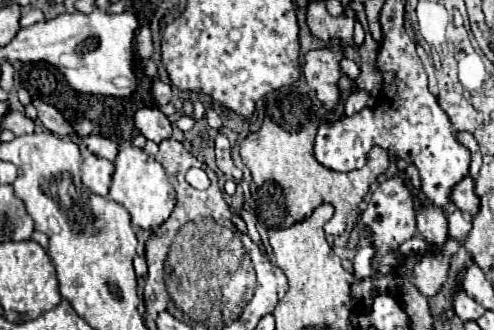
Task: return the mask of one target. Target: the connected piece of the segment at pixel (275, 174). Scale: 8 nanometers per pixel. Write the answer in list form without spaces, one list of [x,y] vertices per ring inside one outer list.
[[[282,89],[266,95],[266,117],[262,127],[256,133],[248,133],[248,137],[240,143],[240,157],[252,173],[256,215],[266,229],[284,229],[310,217],[318,205],[332,203],[336,211],[325,224],[325,233],[350,235],[360,215],[358,205],[368,193],[370,183],[374,183],[376,177],[388,169],[390,158],[382,147],[372,147],[366,165],[358,171],[338,173],[322,167],[314,159],[316,119],[312,113],[312,101],[308,95],[290,95],[290,113],[282,113]]]

